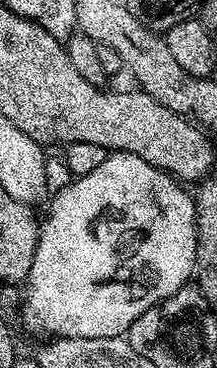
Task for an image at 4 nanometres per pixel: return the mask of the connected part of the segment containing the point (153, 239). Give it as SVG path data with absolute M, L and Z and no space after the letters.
M125 152L107 153L104 164L87 174L77 175L54 199L51 197L50 211L41 219L38 228L36 256L32 256L32 268L28 285L24 290L24 301L21 303L22 318L30 330L39 330L51 339L56 338L121 338L129 331L132 323L148 308L160 304L168 296L172 296L179 288L187 285L195 277L196 248L198 247L198 229L196 228L196 208L191 191L173 174L148 164L148 160L140 160L140 156Z

